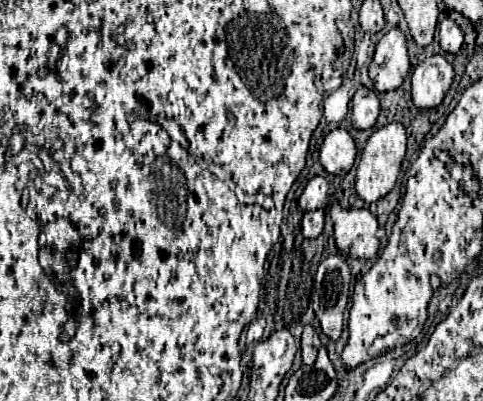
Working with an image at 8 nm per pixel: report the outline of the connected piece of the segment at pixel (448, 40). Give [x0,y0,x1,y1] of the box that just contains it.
[438,19,464,53]

